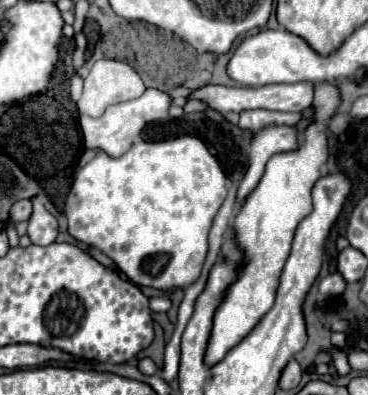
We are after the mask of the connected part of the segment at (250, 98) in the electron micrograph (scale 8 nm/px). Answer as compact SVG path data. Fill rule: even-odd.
M206 84L202 88L194 88L188 94L188 100L202 100L208 108L226 114L226 112L244 112L252 108L264 110L280 110L280 112L302 112L312 104L312 84L270 84L258 88L228 88L218 84Z

